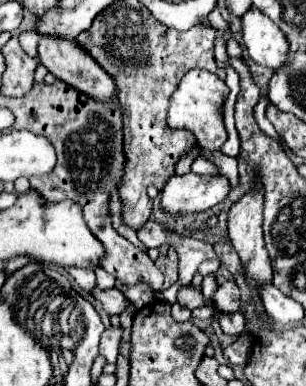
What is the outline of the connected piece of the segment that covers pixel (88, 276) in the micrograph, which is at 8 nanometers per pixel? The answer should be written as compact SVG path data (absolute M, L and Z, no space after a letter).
M65 267L65 271L77 281L77 285L81 289L85 289L87 293L95 287L95 273L89 269L81 269L81 267Z

